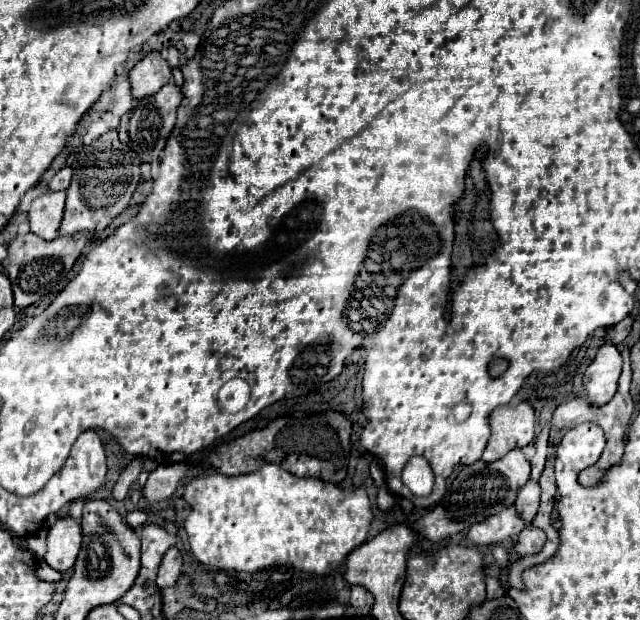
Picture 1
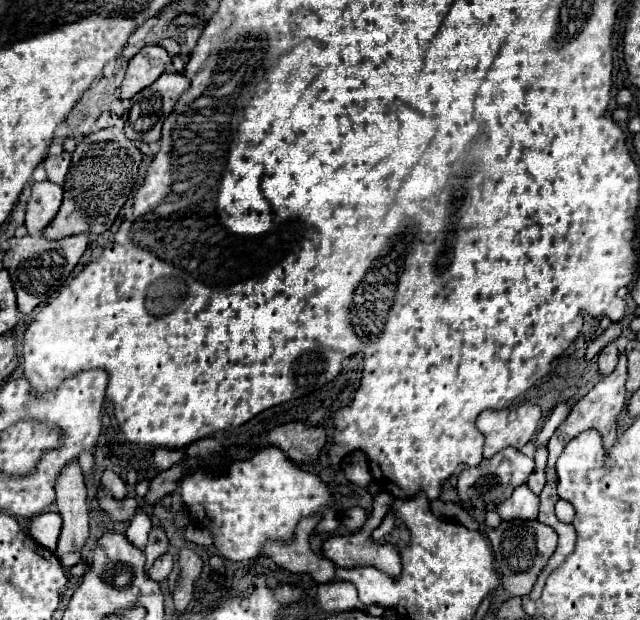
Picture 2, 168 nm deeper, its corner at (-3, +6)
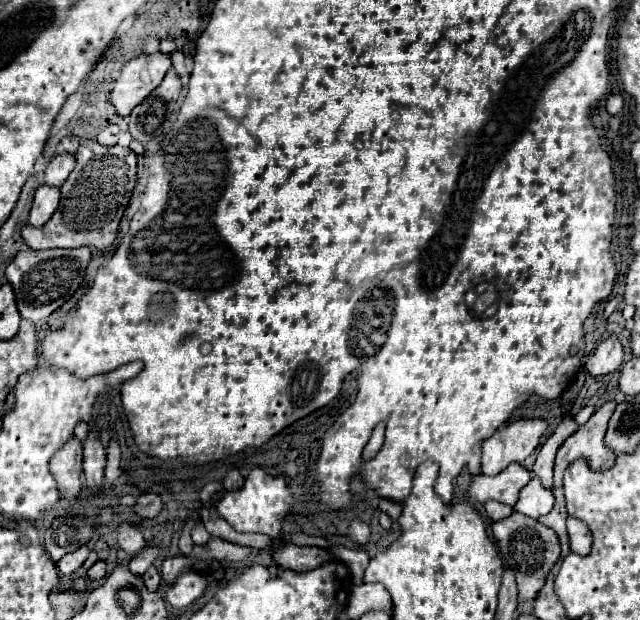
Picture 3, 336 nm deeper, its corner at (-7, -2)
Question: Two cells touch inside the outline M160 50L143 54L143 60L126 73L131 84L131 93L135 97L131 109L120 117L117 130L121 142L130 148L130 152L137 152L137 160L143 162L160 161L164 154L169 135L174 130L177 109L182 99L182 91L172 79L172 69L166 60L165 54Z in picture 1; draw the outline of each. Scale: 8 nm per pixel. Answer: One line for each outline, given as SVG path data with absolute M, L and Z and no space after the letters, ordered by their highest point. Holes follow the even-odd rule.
M160 50L143 54L143 60L137 62L137 66L126 73L131 84L131 93L135 99L153 96L162 86L173 81L172 69L166 60L165 54Z
M173 81L162 86L161 90L153 96L135 99L131 109L120 117L120 123L117 130L121 142L130 148L130 152L137 152L137 160L143 162L160 161L164 154L165 146L169 135L174 130L176 123L177 109L182 99L182 91Z

